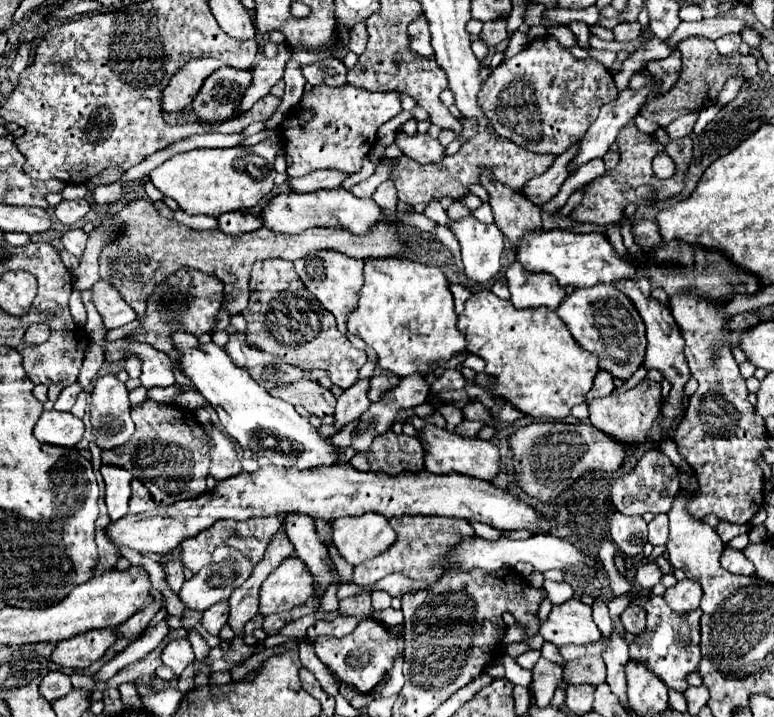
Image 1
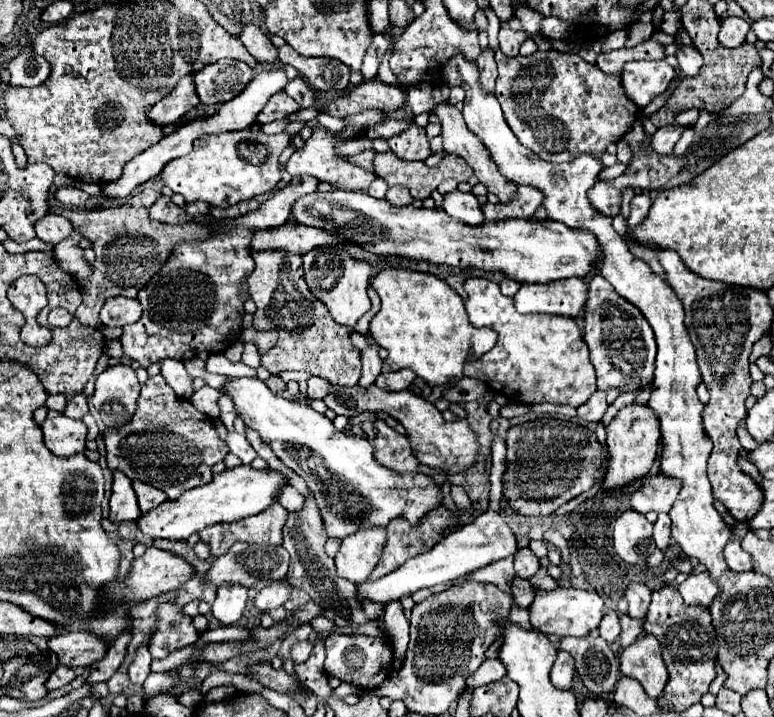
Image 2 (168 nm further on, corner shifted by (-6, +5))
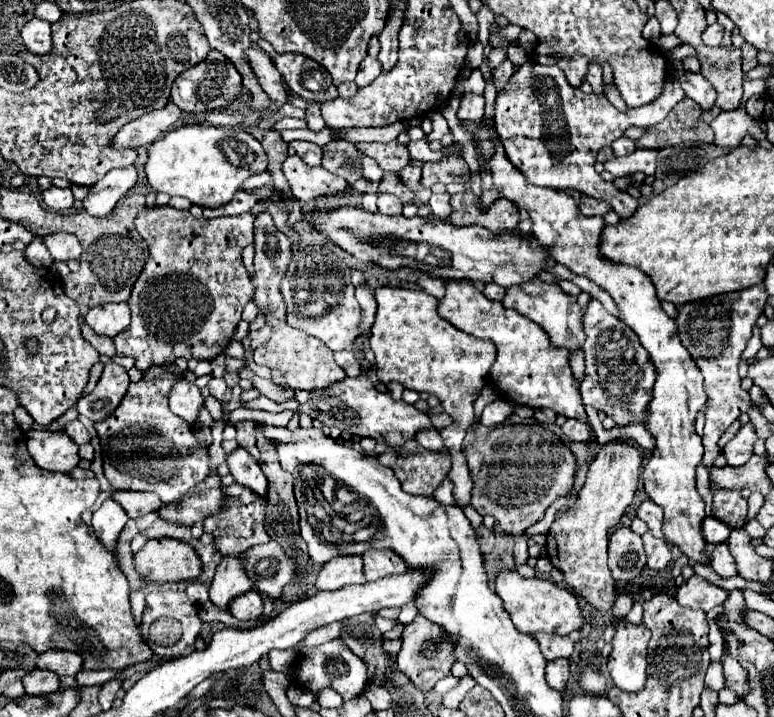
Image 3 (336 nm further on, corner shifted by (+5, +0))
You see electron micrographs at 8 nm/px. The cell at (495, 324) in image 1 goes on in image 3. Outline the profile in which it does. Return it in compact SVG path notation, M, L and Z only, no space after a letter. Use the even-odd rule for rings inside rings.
M448 282L446 284L446 292L444 296L438 300L438 314L448 320L454 328L472 334L476 338L488 338L496 344L498 348L498 358L492 366L492 386L498 390L498 394L504 400L510 400L512 404L520 404L520 406L532 406L532 408L552 408L556 414L562 414L566 418L578 418L578 420L588 420L582 400L580 400L580 392L576 390L576 382L574 382L574 374L568 366L568 350L564 348L554 348L552 342L548 340L548 334L532 320L528 320L526 316L520 316L516 310L512 308L504 308L500 302L488 300L480 290L476 290L470 282Z

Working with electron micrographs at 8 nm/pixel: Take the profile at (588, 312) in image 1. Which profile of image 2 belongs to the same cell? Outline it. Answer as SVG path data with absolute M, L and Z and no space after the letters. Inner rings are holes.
M595 273L589 281L585 311L583 341L591 349L591 363L597 369L597 387L603 391L611 387L633 391L645 383L651 383L657 345L643 313L635 309L633 303L625 301L619 293L615 293L611 283L607 283L599 273Z

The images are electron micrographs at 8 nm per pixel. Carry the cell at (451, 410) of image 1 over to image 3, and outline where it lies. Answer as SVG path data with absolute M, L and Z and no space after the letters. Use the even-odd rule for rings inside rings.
M378 288L374 294L376 294L376 300L378 300L378 312L376 312L376 320L374 320L374 326L372 326L370 348L376 356L376 376L378 376L378 380L384 382L384 384L400 382L408 390L438 396L444 410L454 418L454 426L448 426L448 428L440 430L444 446L450 448L452 460L456 460L458 456L464 456L464 454L460 454L460 450L463 447L466 430L472 424L472 406L474 406L480 390L488 382L486 380L488 372L490 372L490 368L496 360L496 346L490 340L480 340L480 338L468 336L468 334L452 328L452 324L448 324L438 314L438 310L436 310L438 300L434 296L428 296L422 290Z

